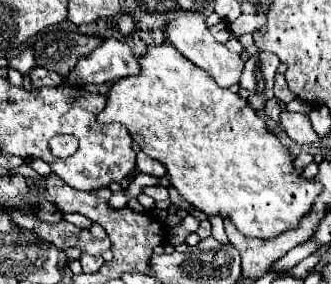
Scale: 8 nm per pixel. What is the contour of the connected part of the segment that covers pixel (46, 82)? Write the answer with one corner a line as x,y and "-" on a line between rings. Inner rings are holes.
35,67
33,69
33,75
41,75
39,79
33,79
33,87
57,87
57,85
63,85
63,77
57,75
57,73
51,73
49,69
43,69
43,67

